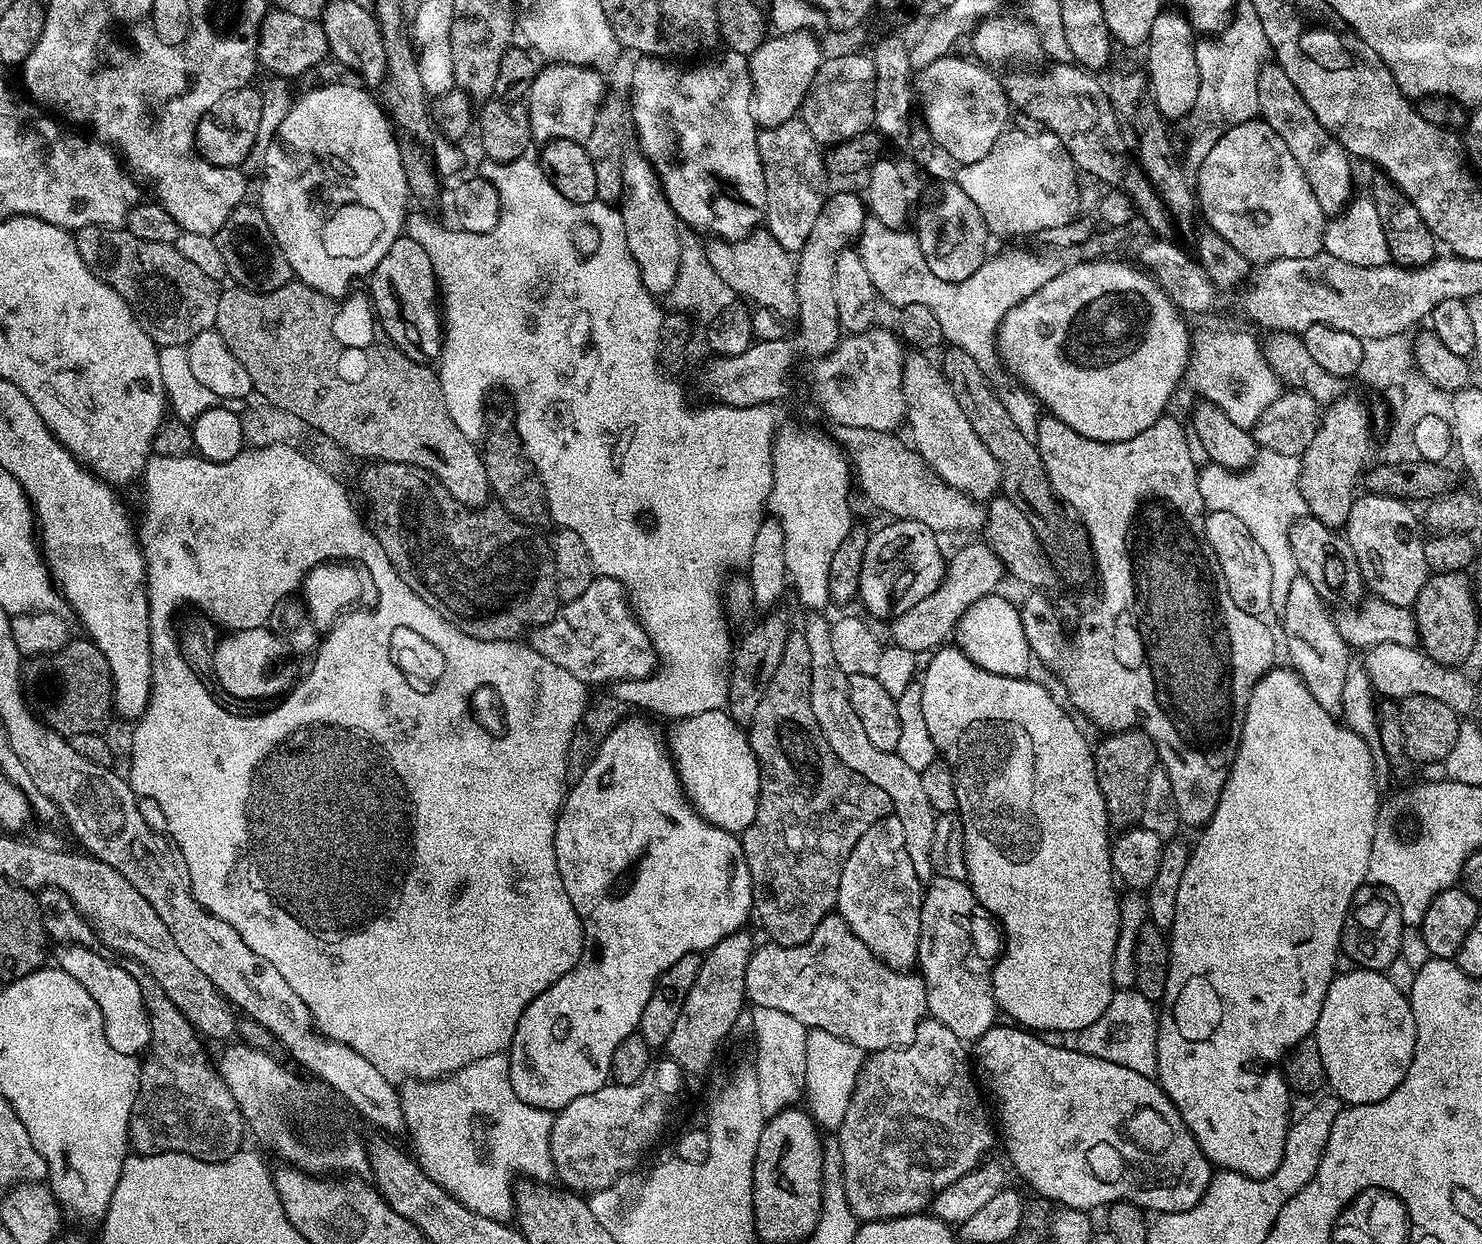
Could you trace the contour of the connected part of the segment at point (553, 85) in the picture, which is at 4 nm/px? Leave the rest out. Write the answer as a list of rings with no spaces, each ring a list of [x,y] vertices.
[[[545,63],[537,71],[526,97],[533,141],[579,140],[585,142],[590,136],[590,130],[594,130],[594,118],[606,95],[604,80],[600,76],[603,75],[594,68]]]

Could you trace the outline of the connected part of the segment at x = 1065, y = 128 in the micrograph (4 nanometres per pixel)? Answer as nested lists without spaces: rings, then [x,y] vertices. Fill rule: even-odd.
[[[1056,62],[1051,65],[1045,76],[1035,76],[1032,70],[1012,70],[1007,77],[1003,77],[1002,83],[1004,93],[1008,95],[1008,103],[1017,113],[1030,115],[1037,122],[1041,123],[1044,130],[1054,133],[1066,146],[1066,150],[1072,156],[1072,161],[1076,163],[1077,169],[1088,176],[1093,176],[1096,180],[1108,184],[1113,189],[1127,194],[1132,200],[1133,209],[1153,228],[1155,235],[1160,238],[1167,237],[1168,231],[1173,231],[1174,221],[1168,214],[1167,208],[1164,207],[1162,198],[1154,190],[1154,186],[1145,178],[1144,172],[1136,161],[1132,159],[1126,142],[1122,142],[1122,130],[1118,130],[1118,118],[1114,118],[1114,106],[1110,106],[1110,98],[1106,91],[1105,85],[1096,81],[1097,77],[1093,73],[1077,66],[1072,62]]]

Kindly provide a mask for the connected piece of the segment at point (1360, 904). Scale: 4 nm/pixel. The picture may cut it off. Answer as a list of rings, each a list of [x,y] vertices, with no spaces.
[[[1362,886],[1352,896],[1348,917],[1340,935],[1343,955],[1348,955],[1357,968],[1369,968],[1371,972],[1384,972],[1400,955],[1400,939],[1405,922],[1398,910],[1398,898],[1385,888]]]

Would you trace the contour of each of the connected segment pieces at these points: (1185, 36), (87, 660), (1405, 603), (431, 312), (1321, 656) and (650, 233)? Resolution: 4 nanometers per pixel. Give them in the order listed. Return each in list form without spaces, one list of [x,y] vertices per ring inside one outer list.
[[[1165,10],[1154,20],[1154,26],[1150,26],[1150,34],[1146,41],[1146,49],[1148,48],[1148,68],[1146,67],[1146,75],[1152,90],[1152,97],[1156,99],[1158,110],[1165,121],[1173,122],[1172,120],[1180,119],[1183,121],[1194,110],[1199,86],[1199,72],[1195,62],[1197,43],[1198,40],[1194,35],[1192,23],[1189,22],[1183,11]]]
[[[69,639],[67,646],[52,653],[50,658],[34,656],[23,665],[22,679],[33,705],[44,700],[44,676],[56,683],[52,688],[56,701],[46,715],[46,722],[55,732],[69,738],[78,734],[107,733],[108,723],[114,720],[114,685],[110,662],[106,662],[106,654],[98,650],[94,641]]]
[[[1360,494],[1350,506],[1346,525],[1346,539],[1354,550],[1367,591],[1375,599],[1403,608],[1415,605],[1430,575],[1424,553],[1425,537],[1420,536],[1420,524],[1412,508],[1411,503],[1393,496]]]
[[[401,234],[386,250],[382,262],[370,273],[370,299],[380,325],[410,359],[431,365],[439,361],[442,347],[442,312],[438,307],[438,285],[430,257],[418,242]]]
[[[1298,575],[1294,578],[1294,582],[1290,586],[1290,594],[1286,594],[1286,610],[1282,614],[1284,620],[1284,640],[1282,636],[1282,644],[1288,647],[1288,656],[1290,667],[1293,672],[1297,672],[1302,678],[1302,682],[1306,686],[1306,690],[1310,690],[1310,694],[1314,694],[1314,702],[1318,702],[1318,706],[1322,706],[1322,710],[1326,710],[1331,716],[1339,717],[1343,713],[1342,708],[1342,690],[1346,683],[1346,670],[1350,663],[1350,649],[1347,642],[1342,638],[1342,634],[1338,634],[1336,622],[1333,613],[1327,612],[1326,601],[1320,597],[1318,590],[1314,590],[1314,586],[1310,586],[1310,582],[1306,577]]]
[[[629,151],[624,157],[622,186],[624,193],[621,194],[619,209],[626,226],[626,246],[630,246],[634,262],[638,262],[646,290],[657,298],[663,297],[671,291],[678,277],[681,222],[660,187],[660,178],[652,163],[639,151]]]

